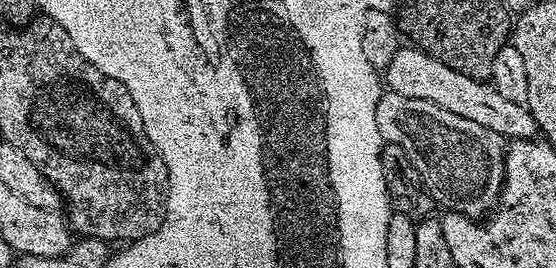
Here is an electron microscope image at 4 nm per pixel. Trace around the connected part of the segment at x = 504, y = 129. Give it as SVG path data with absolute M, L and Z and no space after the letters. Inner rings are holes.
M401 45L390 65L383 68L382 79L389 91L442 105L442 109L450 109L450 113L458 113L458 117L466 117L466 121L478 121L482 129L490 129L505 140L530 139L537 134L536 122L525 104L506 101L502 93L492 88L491 82L466 77L419 47Z

